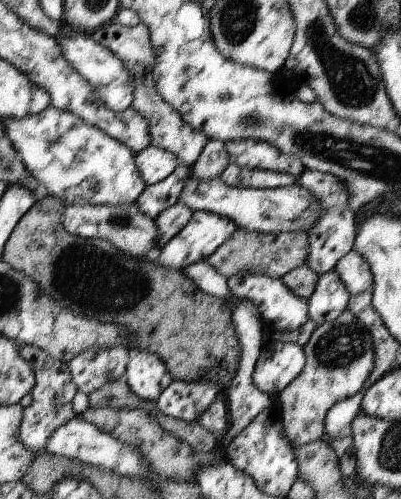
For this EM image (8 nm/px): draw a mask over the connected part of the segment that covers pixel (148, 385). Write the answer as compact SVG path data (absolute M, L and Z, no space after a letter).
M147 349L130 351L130 360L124 373L131 391L143 401L156 399L173 383L171 373L158 353Z

